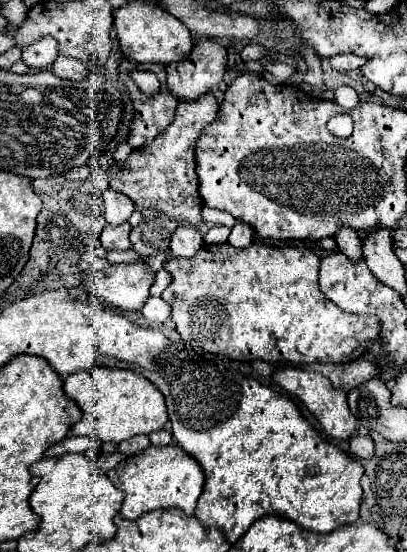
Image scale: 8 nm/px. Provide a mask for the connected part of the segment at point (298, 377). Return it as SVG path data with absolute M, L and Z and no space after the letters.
M279 368L275 374L273 374L275 382L285 388L287 392L291 392L293 396L297 396L305 406L307 410L317 418L317 422L321 424L323 432L333 438L333 440L351 440L355 434L357 434L357 420L355 416L349 412L349 406L347 406L347 394L335 390L331 386L331 382L327 382L327 378L323 378L323 374L317 374L317 372L307 372L307 370L297 370L297 368Z

